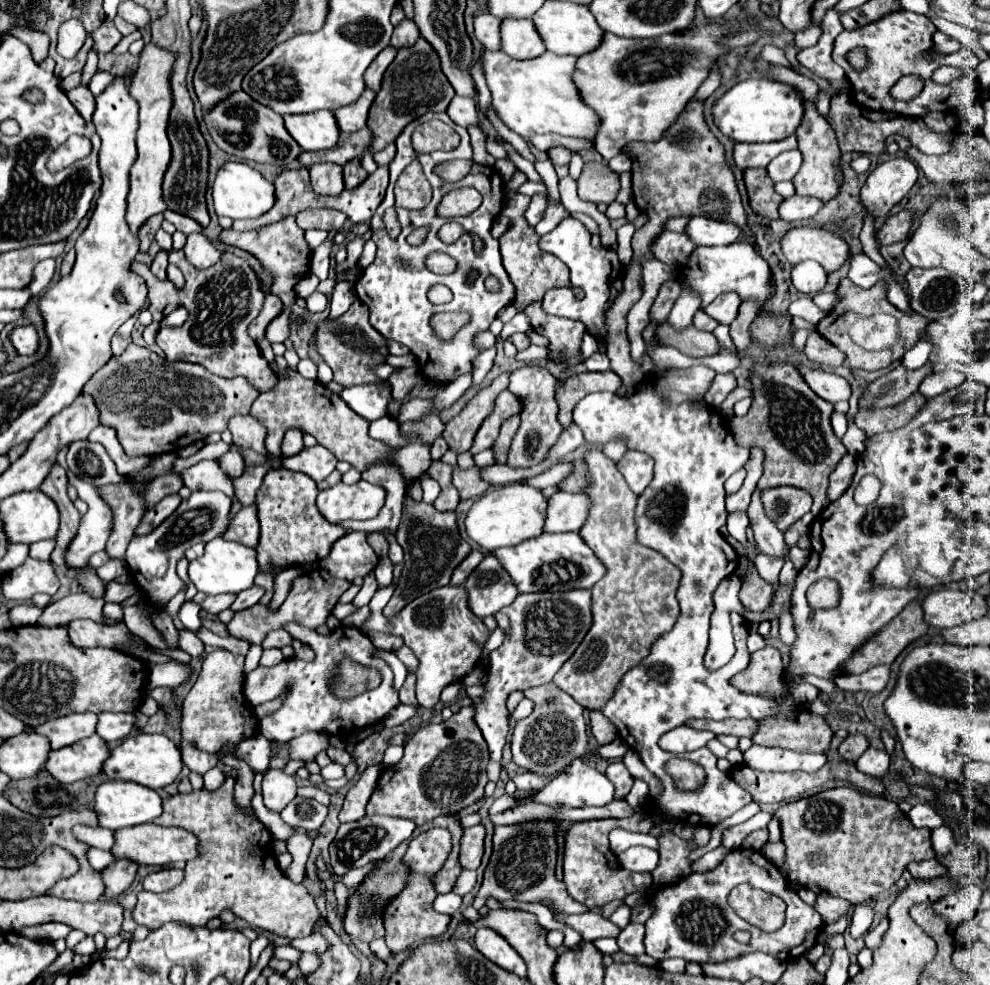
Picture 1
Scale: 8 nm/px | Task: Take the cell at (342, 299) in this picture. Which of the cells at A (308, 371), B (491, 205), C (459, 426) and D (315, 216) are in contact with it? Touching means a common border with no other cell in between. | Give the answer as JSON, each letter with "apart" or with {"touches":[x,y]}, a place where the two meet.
{"A":"apart","B":{"touches":[354,291]},"C":"apart","D":"apart"}

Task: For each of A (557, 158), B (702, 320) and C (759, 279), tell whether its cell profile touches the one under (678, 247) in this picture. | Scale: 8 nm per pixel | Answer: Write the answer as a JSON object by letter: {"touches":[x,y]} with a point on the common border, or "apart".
{"A":"apart","B":"apart","C":{"touches":[689,257]}}

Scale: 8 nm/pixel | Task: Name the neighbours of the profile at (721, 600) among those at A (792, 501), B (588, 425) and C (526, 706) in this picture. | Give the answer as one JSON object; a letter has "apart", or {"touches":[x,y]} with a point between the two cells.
{"A":"apart","B":{"touches":[716,588]},"C":"apart"}

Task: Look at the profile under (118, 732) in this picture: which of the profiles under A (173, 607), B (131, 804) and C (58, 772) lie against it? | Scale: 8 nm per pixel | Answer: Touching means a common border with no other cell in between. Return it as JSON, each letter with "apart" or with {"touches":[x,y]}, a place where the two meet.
{"A":"apart","B":"apart","C":{"touches":[103,739]}}

